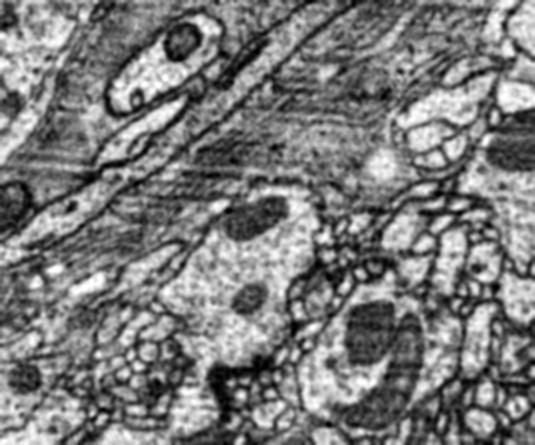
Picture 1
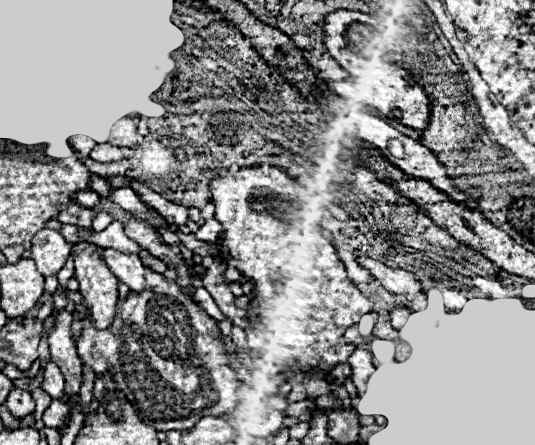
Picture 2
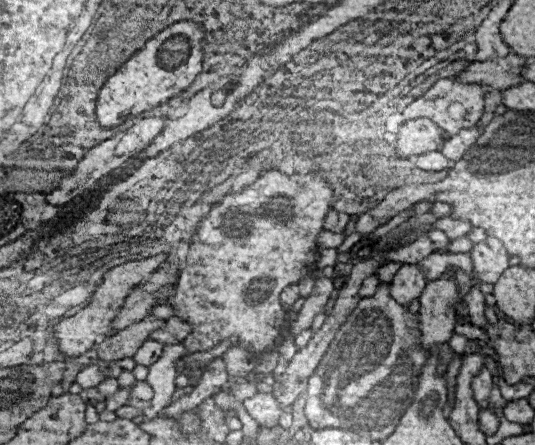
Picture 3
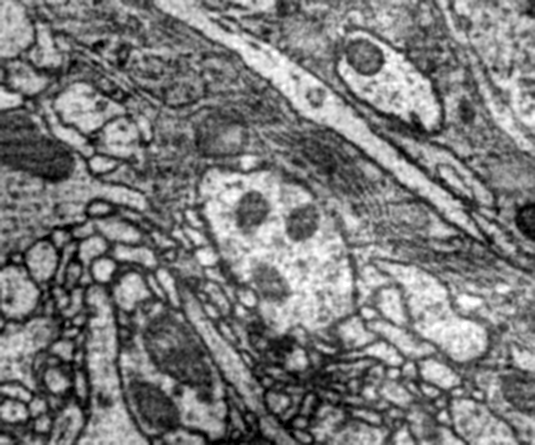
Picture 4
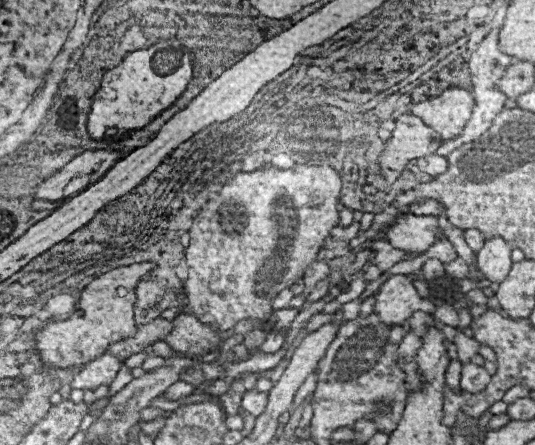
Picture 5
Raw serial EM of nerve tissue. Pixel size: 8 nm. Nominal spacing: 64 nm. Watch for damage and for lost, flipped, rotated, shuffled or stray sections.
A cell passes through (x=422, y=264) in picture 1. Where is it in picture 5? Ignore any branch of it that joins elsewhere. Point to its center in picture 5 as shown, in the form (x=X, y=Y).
(x=397, y=300)

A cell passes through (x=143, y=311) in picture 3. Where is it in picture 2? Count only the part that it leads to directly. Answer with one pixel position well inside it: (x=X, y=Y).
(x=399, y=317)

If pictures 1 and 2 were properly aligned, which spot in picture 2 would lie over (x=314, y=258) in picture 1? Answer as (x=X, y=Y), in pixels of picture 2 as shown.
(x=223, y=250)

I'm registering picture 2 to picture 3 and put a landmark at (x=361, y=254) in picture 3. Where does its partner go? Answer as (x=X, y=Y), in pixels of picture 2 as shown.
(x=176, y=246)

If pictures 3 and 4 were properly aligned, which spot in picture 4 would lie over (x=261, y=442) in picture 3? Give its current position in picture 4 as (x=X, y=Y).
(x=273, y=442)

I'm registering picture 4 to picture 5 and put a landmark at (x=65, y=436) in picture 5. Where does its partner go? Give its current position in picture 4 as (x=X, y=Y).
(x=469, y=436)

